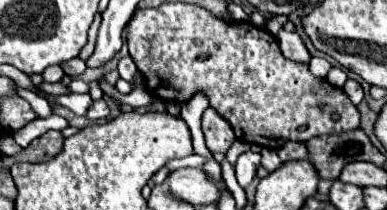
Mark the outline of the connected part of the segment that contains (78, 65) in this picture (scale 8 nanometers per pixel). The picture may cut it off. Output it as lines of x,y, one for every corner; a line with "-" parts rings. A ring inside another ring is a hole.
71,59
71,61
67,61
67,63
61,63
61,69
65,71
65,75
79,77
79,75
87,69
87,65
85,65
83,59

